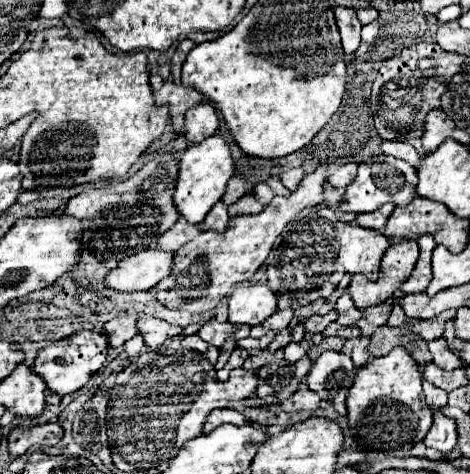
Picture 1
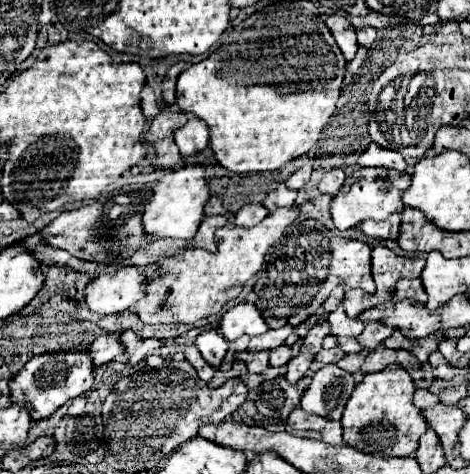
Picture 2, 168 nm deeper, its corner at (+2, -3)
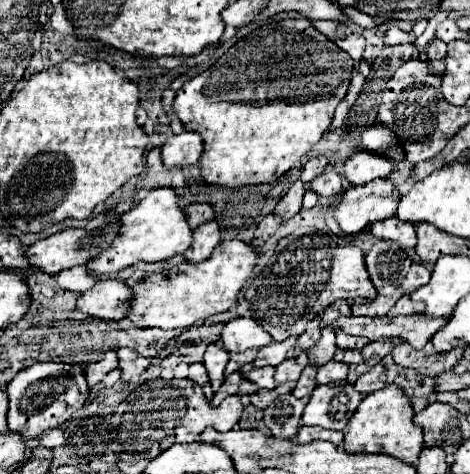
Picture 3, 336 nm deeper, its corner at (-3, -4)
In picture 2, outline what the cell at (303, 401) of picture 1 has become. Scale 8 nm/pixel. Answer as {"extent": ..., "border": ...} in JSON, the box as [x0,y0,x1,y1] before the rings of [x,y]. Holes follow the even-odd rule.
{"extent":[287,406,327,430],"border":[[[297,406],[289,418],[287,418],[287,424],[295,430],[323,430],[325,424],[327,424],[327,418],[321,418],[321,416],[315,416],[315,414],[307,414],[305,410],[301,410],[301,406]]]}

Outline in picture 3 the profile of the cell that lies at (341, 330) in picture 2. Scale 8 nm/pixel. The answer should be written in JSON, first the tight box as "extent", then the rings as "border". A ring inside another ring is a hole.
{"extent":[336,329,368,349],"border":[[[340,329],[336,331],[336,345],[340,349],[362,349],[364,345],[368,345],[368,341],[364,341],[362,337],[348,337],[346,333],[340,333]]]}

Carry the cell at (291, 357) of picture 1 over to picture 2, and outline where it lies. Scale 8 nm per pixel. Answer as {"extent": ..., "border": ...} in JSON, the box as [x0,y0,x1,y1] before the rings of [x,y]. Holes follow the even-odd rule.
{"extent":[285,354,311,382],"border":[[[299,354],[299,356],[291,358],[291,360],[287,362],[287,374],[285,374],[285,378],[287,378],[289,382],[297,382],[299,378],[303,378],[303,376],[307,374],[309,364],[311,364],[311,360],[309,360],[305,354]]]}

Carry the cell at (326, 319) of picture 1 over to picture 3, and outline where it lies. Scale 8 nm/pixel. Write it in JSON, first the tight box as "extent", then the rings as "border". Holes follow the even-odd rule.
{"extent":[308,327,338,367],"border":[[[328,327],[328,329],[322,331],[322,337],[320,337],[318,345],[308,351],[310,365],[322,367],[324,363],[328,363],[328,361],[334,357],[336,349],[338,349],[338,347],[336,347],[336,333],[334,333],[334,329]]]}

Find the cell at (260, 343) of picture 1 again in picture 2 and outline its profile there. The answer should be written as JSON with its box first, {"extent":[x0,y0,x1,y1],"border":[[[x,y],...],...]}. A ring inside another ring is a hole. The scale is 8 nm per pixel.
{"extent":[235,350,269,372],"border":[[[261,350],[261,352],[237,352],[235,354],[235,360],[243,360],[249,368],[249,372],[263,372],[267,366],[269,366],[269,354],[267,350]]]}

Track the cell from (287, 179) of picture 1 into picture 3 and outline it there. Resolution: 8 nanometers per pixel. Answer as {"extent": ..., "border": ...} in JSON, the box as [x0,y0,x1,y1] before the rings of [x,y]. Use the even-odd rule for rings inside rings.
{"extent":[301,157,328,183],"border":[[[314,157],[306,162],[301,173],[301,181],[303,183],[310,182],[314,177],[322,174],[328,165],[326,157]]]}

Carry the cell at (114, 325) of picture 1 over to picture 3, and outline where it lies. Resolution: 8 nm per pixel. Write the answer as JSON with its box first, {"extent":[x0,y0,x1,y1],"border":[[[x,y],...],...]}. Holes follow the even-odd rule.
{"extent":[84,351,118,387],"border":[[[108,351],[104,353],[104,359],[98,361],[98,363],[88,363],[86,369],[84,369],[84,375],[86,375],[86,383],[90,387],[94,387],[96,383],[100,383],[112,369],[118,367],[118,361],[116,361],[116,351]]]}

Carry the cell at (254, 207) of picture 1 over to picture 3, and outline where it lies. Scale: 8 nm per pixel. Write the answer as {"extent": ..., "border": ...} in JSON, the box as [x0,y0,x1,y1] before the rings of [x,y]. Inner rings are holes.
{"extent":[256,215,282,237],"border":[[[266,215],[266,217],[260,221],[258,229],[256,229],[256,237],[270,237],[270,235],[274,235],[276,229],[280,227],[280,223],[282,223],[280,217],[276,217],[276,215]]]}

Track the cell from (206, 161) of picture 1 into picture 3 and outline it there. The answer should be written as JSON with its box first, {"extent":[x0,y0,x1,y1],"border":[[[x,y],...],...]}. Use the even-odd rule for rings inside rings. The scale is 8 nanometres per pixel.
{"extent":[86,189,192,277],"border":[[[152,189],[146,193],[144,199],[138,201],[128,213],[120,217],[120,231],[110,243],[110,247],[102,249],[96,257],[90,257],[86,263],[86,269],[90,275],[102,277],[110,273],[118,273],[124,267],[136,265],[138,261],[144,263],[156,263],[156,261],[166,261],[174,255],[180,255],[188,249],[192,243],[192,229],[188,227],[188,221],[178,207],[178,197],[174,189]]]}

